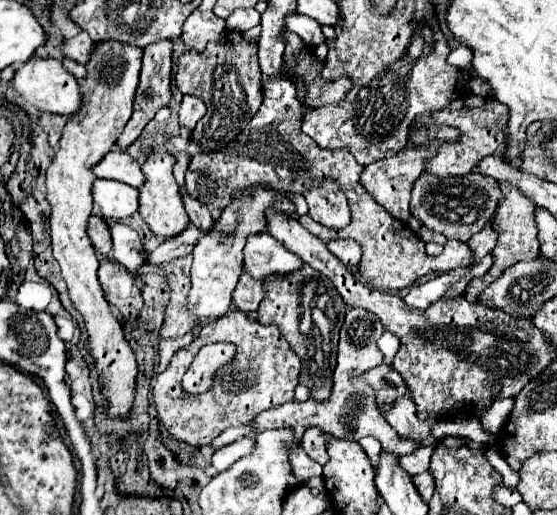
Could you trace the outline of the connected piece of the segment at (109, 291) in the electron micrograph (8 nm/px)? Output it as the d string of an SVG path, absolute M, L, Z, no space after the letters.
M109 257L101 259L97 275L105 297L113 305L113 309L117 309L121 317L133 321L143 305L141 293L135 291L135 277L123 265L117 265L117 261Z

